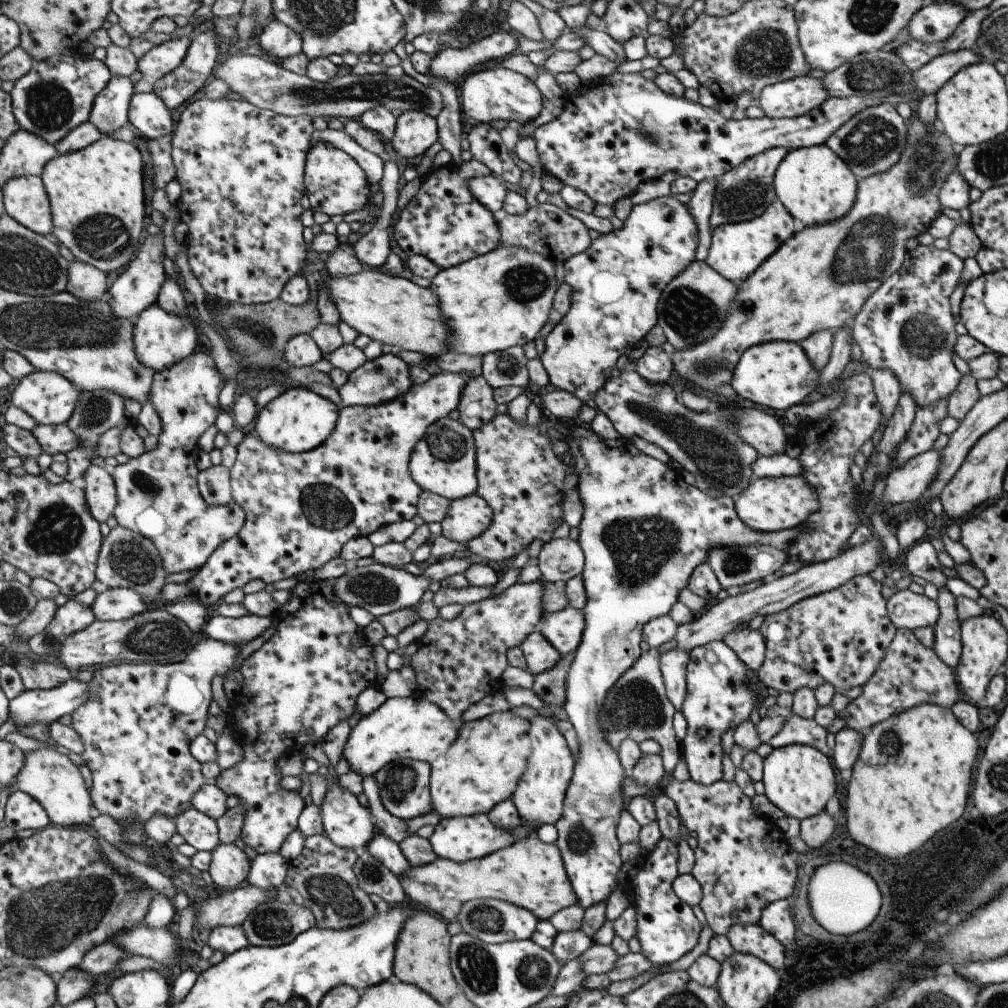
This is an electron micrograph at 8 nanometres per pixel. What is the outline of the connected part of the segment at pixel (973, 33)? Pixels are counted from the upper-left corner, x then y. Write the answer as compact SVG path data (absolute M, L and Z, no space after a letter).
M983 7L974 11L969 11L965 18L958 24L957 28L944 42L942 53L953 52L959 49L968 49L973 46L978 39L981 21L993 11L989 7Z

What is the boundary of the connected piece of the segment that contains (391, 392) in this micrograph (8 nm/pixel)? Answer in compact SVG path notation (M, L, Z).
M397 352L381 354L376 359L367 361L360 369L350 373L349 380L345 386L339 389L341 405L343 407L353 405L379 406L383 403L390 403L392 400L399 399L413 387L411 380L411 365Z

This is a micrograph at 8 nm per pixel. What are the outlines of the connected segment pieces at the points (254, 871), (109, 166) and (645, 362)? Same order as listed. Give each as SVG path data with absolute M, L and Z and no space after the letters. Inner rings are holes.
M265 853L252 862L249 884L262 889L280 889L290 874L290 863L281 853Z
M107 135L83 150L59 154L46 164L41 177L54 214L53 234L79 260L109 274L138 255L147 218L143 168L145 162L135 144Z
M650 346L634 362L632 369L650 383L665 383L670 380L674 372L670 355L660 347Z

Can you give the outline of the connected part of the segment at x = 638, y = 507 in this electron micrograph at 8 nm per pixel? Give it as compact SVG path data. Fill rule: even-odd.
M567 421L563 423L569 427L568 436L564 437L564 444L568 445L565 458L569 471L577 472L575 490L582 506L576 541L584 554L580 575L586 594L586 603L582 608L586 626L566 674L563 709L576 734L578 759L564 794L561 816L554 824L557 832L554 843L561 850L566 875L577 896L577 905L585 910L591 904L607 900L618 886L616 874L623 863L616 826L620 813L625 810L622 782L626 774L617 753L603 738L598 725L598 712L611 685L639 658L643 626L648 620L668 614L677 601L679 591L687 586L690 574L698 564L706 562L706 556L714 548L765 545L786 551L790 543L804 532L804 528L794 526L768 533L754 531L739 520L733 500L729 497L716 499L685 483L679 472L638 451L630 440L620 437L604 439L591 428L585 429Z

